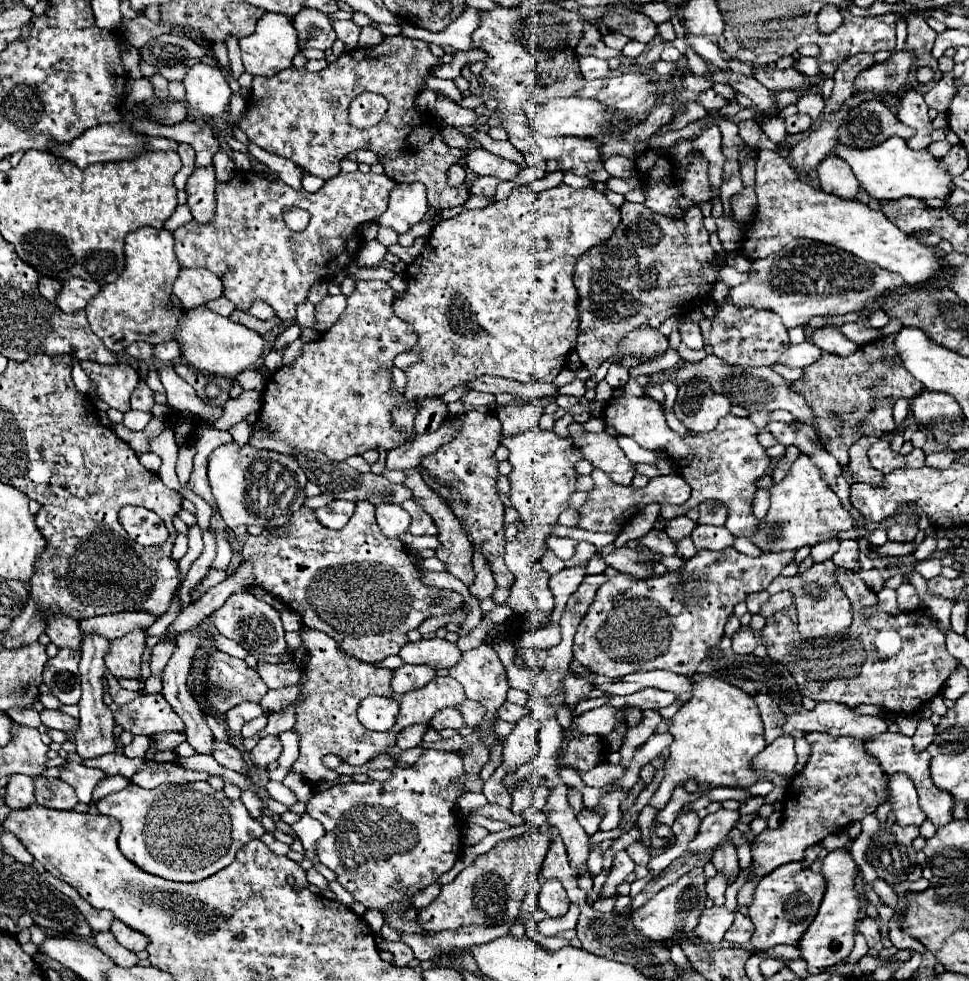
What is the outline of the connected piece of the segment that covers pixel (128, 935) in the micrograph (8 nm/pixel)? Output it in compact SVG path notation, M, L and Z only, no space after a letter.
M117 919L111 923L111 929L109 929L109 931L111 931L113 937L117 939L117 943L121 943L123 947L127 947L127 949L133 951L133 953L143 951L143 949L147 947L147 943L149 943L145 935L139 935L137 931L125 927L125 923L121 923L121 921L117 921Z

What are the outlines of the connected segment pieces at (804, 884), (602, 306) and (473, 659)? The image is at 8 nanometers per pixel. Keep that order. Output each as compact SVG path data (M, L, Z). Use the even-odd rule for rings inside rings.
M805 861L787 863L771 871L755 889L755 901L749 907L749 917L755 923L751 943L757 951L767 951L775 945L797 945L809 923L815 919L825 895L825 879L815 873Z
M623 203L623 205L621 205L621 223L619 223L619 227L615 229L615 233L611 235L611 239L605 241L603 245L597 245L597 247L589 249L589 251L577 261L577 265L575 265L575 287L577 287L577 291L579 291L579 307L577 307L577 309L579 309L579 333L577 333L577 347L575 347L575 351L577 351L577 355L579 355L581 363L583 363L583 367L589 369L589 373L595 373L595 371L601 367L603 361L615 357L617 347L619 347L619 341L621 341L629 331L635 331L635 329L639 329L639 327L659 327L665 319L669 319L669 317L679 319L679 317L683 317L683 315L687 313L687 309L689 309L689 313L693 313L695 309L699 309L699 305L701 305L703 301L707 303L707 301L709 301L709 295L711 295L711 287L715 285L715 281L717 281L717 271L719 271L719 269L713 265L713 255L715 255L715 251L713 251L711 245L709 245L709 231L707 231L705 225L703 225L703 213L701 213L701 209L699 209L697 205L693 205L683 217L679 217L679 219L669 219L669 217L663 217L663 215L659 215L659 213L655 213L655 211L649 211L645 205Z
M481 645L477 649L471 649L467 653L461 655L461 661L457 663L457 667L451 667L451 677L457 679L463 689L465 689L465 695L467 699L475 699L477 703L481 703L481 707L485 707L485 717L483 717L483 723L475 729L479 733L479 739L483 745L487 747L493 747L499 737L493 733L493 725L497 721L497 709L505 703L505 697L507 697L507 691L509 691L509 685L507 685L507 675L505 675L505 667L503 663L499 661L495 649L491 645Z

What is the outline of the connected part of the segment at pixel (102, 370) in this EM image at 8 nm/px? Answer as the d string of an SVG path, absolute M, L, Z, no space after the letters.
M81 361L83 371L97 383L99 397L113 409L127 413L129 407L129 395L139 383L137 371L127 363L115 363L115 365L99 365L93 361Z

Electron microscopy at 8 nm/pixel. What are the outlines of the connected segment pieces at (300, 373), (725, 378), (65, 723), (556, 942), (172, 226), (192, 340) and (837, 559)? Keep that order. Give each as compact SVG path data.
M357 281L355 291L347 297L347 307L337 323L331 325L321 339L305 343L303 355L297 357L295 363L277 369L267 379L261 407L261 425L265 429L255 427L251 445L279 453L311 449L325 453L333 461L345 461L347 457L361 455L369 449L383 447L385 451L391 451L413 441L415 431L413 435L397 435L397 431L393 431L391 411L397 407L397 403L401 403L401 393L393 391L391 369L395 367L393 359L417 343L417 335L409 323L395 317L393 297L395 291L385 281Z
M707 355L701 361L681 361L675 365L675 369L671 371L671 375L665 375L663 371L655 373L649 377L647 385L663 385L665 381L675 383L677 387L681 387L683 383L691 383L693 377L699 379L709 379L709 389L717 391L721 395L725 395L731 405L741 405L747 411L773 411L773 409L785 409L789 413L793 413L801 423L807 423L811 427L815 427L815 419L813 419L813 411L811 407L805 403L805 399L797 393L793 393L789 389L789 383L777 375L771 367L737 367L737 365L729 365L723 359L717 359L717 355Z
M41 709L39 711L41 715L41 721L45 727L51 727L51 729L59 729L59 731L65 731L65 733L71 733L79 727L79 721L69 717L67 713L63 711L51 711L51 709Z
M543 935L543 939L539 941L539 939L535 939L537 943L541 943L545 949L549 949L549 951L553 951L553 949L561 949L563 945L569 945L570 940L569 939L563 939L561 937L545 937Z
M179 205L175 211L173 211L173 215L165 221L165 229L169 229L171 233L179 227L179 225L183 225L183 223L187 223L187 221L191 221L193 217L191 217L191 211L189 211L189 207L187 205Z
M205 305L185 309L181 313L181 323L173 339L177 341L181 359L187 365L195 367L197 371L207 371L209 375L221 377L237 377L241 371L253 367L265 349L265 339L259 333L249 331L241 323L233 323L231 319L207 309Z
M841 541L839 551L833 555L833 563L843 569L859 571L859 543L857 541Z

